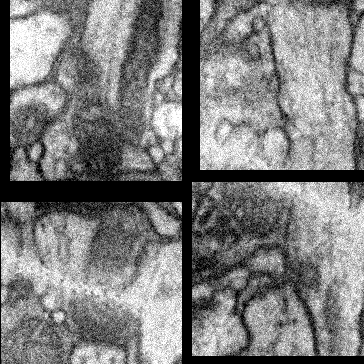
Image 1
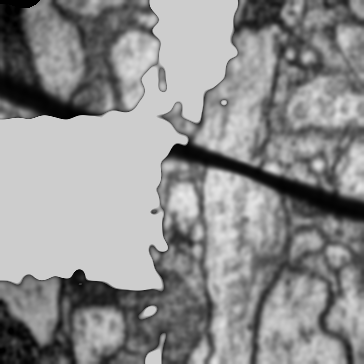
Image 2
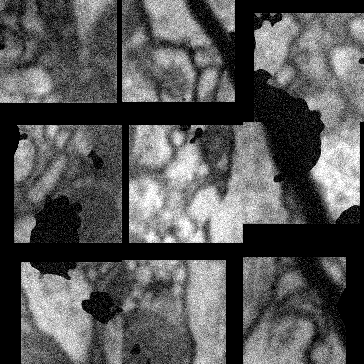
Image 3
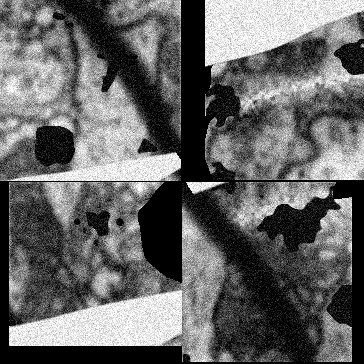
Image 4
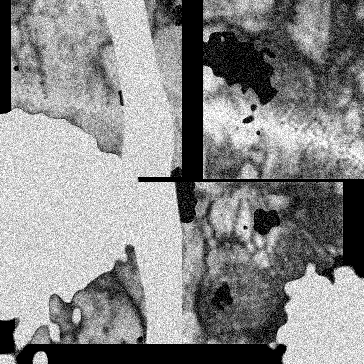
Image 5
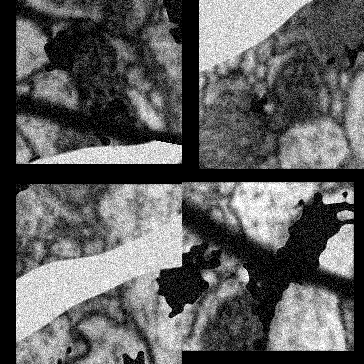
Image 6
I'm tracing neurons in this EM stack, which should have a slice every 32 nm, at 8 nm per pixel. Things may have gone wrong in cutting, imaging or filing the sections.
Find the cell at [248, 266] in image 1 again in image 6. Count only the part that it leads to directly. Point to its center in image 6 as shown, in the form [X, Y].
[94, 248]

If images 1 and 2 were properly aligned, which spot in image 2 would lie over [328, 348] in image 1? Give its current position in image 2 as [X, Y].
[243, 333]

